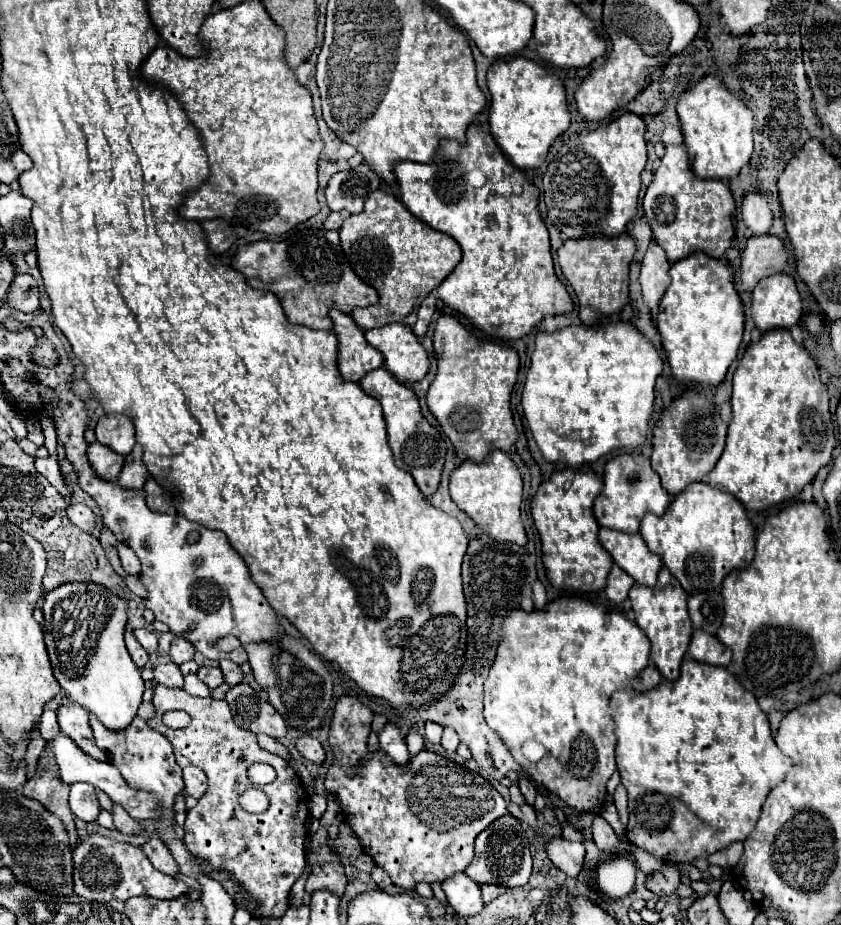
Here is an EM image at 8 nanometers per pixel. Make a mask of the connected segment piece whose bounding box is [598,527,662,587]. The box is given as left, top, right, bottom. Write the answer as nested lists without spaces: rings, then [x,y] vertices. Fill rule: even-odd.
[[[600,529],[600,543],[612,555],[614,563],[620,565],[628,575],[642,585],[656,585],[658,571],[662,567],[660,555],[652,553],[640,533],[624,533],[616,529]]]

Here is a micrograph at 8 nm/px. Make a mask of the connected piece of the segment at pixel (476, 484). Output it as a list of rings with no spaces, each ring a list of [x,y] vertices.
[[[494,451],[486,457],[484,463],[466,459],[462,465],[458,465],[450,477],[450,495],[454,503],[470,519],[474,519],[480,529],[484,529],[490,537],[496,537],[496,541],[526,545],[528,537],[520,519],[522,485],[522,475],[514,461],[504,451]]]

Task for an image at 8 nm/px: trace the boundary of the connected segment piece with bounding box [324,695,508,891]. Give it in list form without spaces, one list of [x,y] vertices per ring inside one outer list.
[[[342,695],[336,701],[328,733],[334,761],[324,779],[326,791],[336,795],[336,799],[340,801],[340,815],[358,837],[362,851],[390,875],[394,885],[412,891],[420,881],[442,883],[470,865],[470,861],[474,859],[476,835],[484,831],[492,821],[496,821],[496,817],[508,813],[506,801],[490,785],[490,781],[486,781],[478,773],[472,773],[464,765],[456,765],[454,761],[434,753],[432,749],[422,749],[420,753],[412,755],[406,765],[396,765],[384,751],[370,753],[368,735],[372,717],[374,713],[350,695]]]

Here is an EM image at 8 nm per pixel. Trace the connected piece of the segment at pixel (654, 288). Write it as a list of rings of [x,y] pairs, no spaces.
[[[652,241],[644,255],[642,273],[640,273],[642,295],[644,295],[644,301],[646,301],[648,309],[652,311],[652,315],[656,315],[658,303],[670,285],[668,271],[670,271],[670,263],[666,257],[666,251]]]

